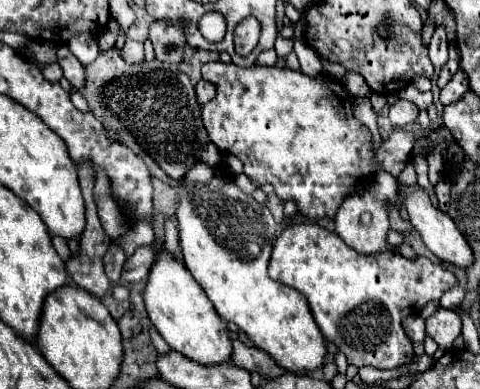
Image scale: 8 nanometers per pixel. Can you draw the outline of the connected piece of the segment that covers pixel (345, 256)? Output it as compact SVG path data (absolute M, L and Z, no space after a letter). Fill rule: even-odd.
M295 223L283 229L269 259L269 275L275 281L285 283L307 297L319 331L327 341L335 343L341 353L345 353L349 365L371 365L375 369L397 369L401 365L413 363L413 343L405 335L401 321L411 313L419 313L429 301L439 301L443 293L459 285L459 279L451 271L441 269L427 257L407 259L391 251L361 255L347 247L337 233L331 233L315 223Z

